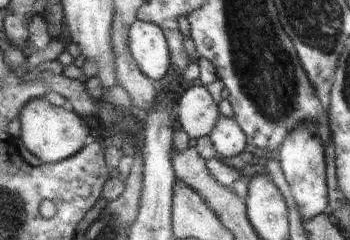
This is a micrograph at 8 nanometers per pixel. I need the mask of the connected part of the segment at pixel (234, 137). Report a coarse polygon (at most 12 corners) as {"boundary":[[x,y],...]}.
{"boundary":[[222,117],[211,137],[220,159],[248,148],[233,118]]}

